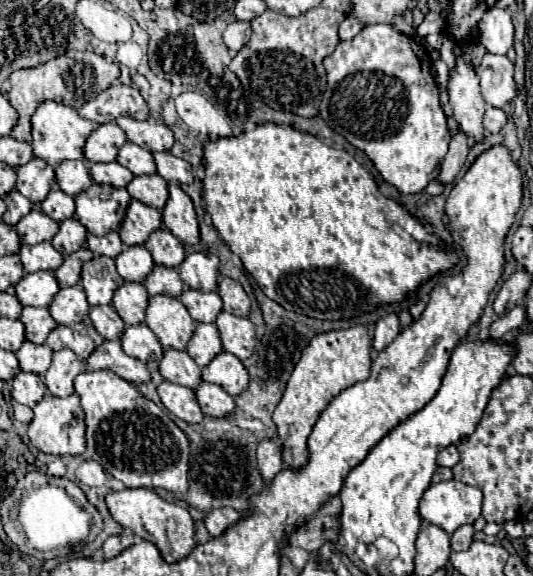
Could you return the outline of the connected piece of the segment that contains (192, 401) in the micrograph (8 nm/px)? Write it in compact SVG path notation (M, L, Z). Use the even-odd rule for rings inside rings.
M165 380L157 388L157 392L161 396L163 406L171 414L175 414L177 418L185 420L187 424L197 424L199 420L203 420L203 412L199 408L197 396L191 388L185 388L185 386L179 386L179 384L173 384L173 382Z

